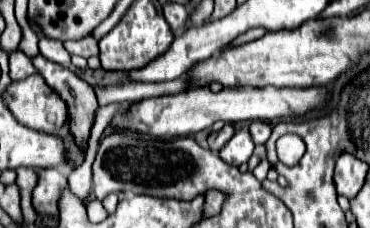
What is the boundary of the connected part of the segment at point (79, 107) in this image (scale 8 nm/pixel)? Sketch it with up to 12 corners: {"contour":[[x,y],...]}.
{"contour":[[31,59],[71,113],[71,133],[85,147],[97,97],[71,69]]}

